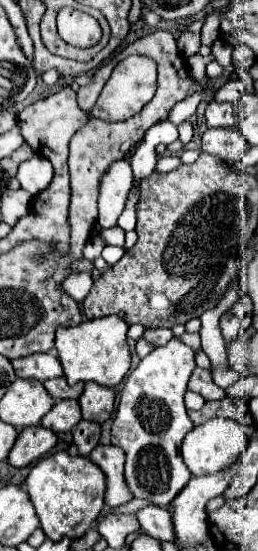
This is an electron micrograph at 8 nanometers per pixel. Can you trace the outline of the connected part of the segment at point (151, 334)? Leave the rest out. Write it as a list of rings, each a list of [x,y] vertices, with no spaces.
[[[145,329],[145,335],[143,337],[149,339],[149,341],[153,341],[157,347],[161,347],[167,341],[171,341],[173,333],[171,333],[171,329]]]

